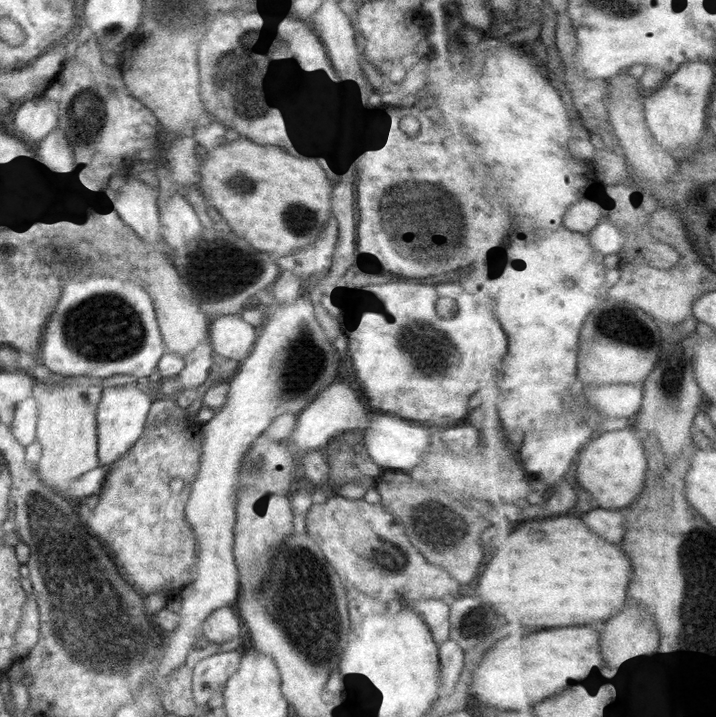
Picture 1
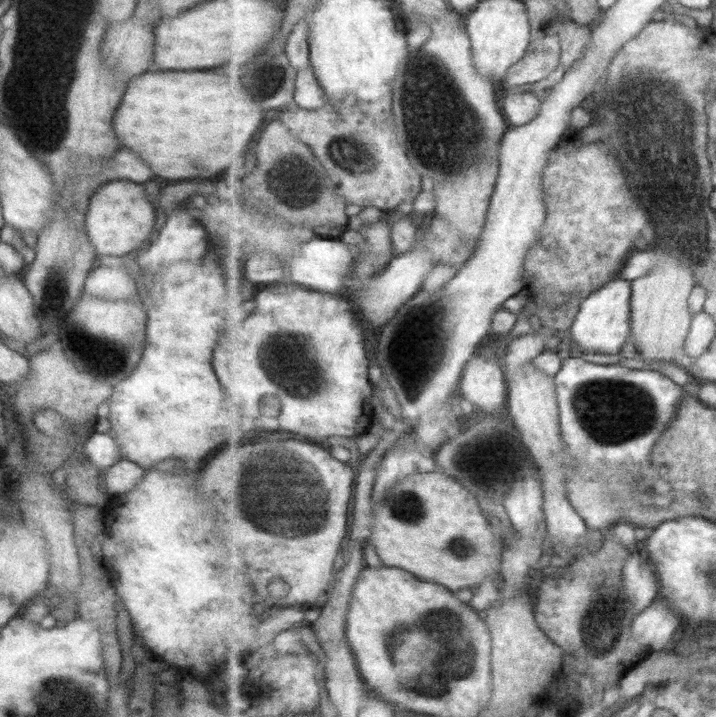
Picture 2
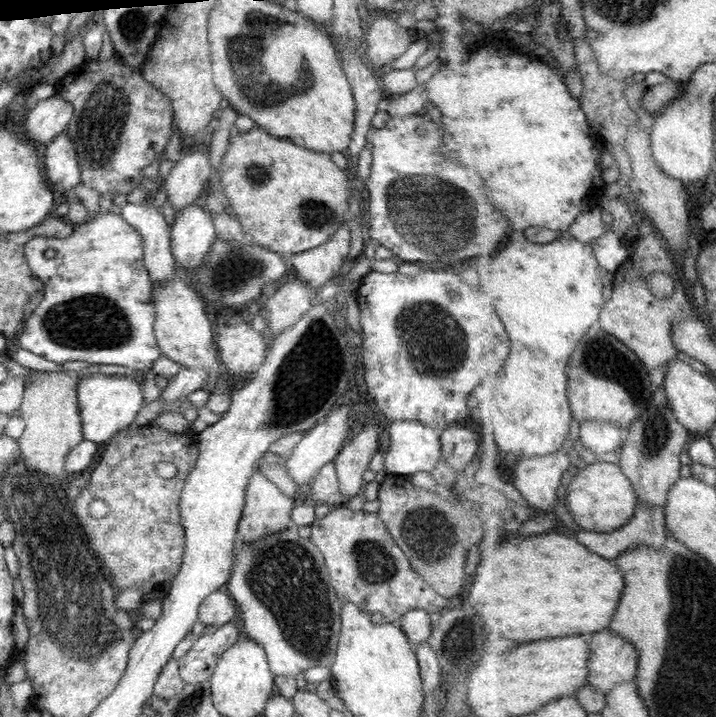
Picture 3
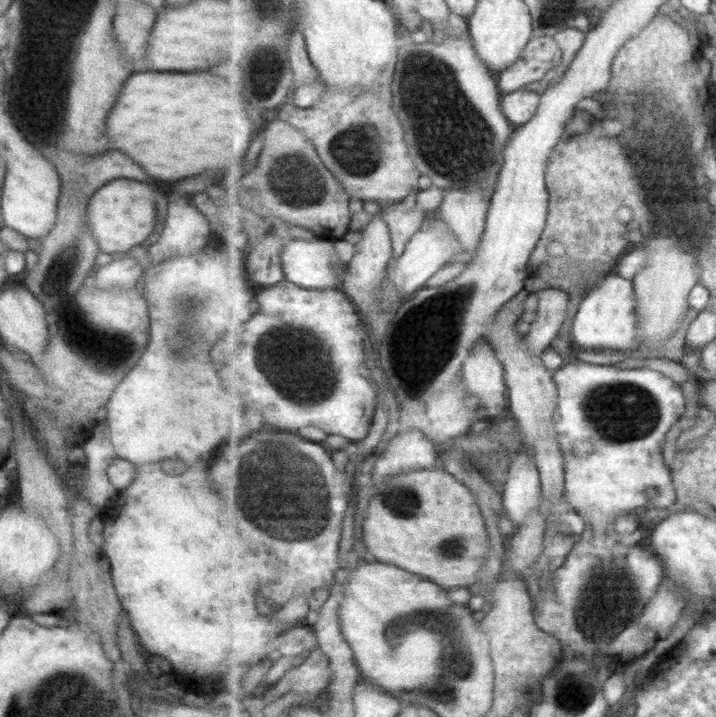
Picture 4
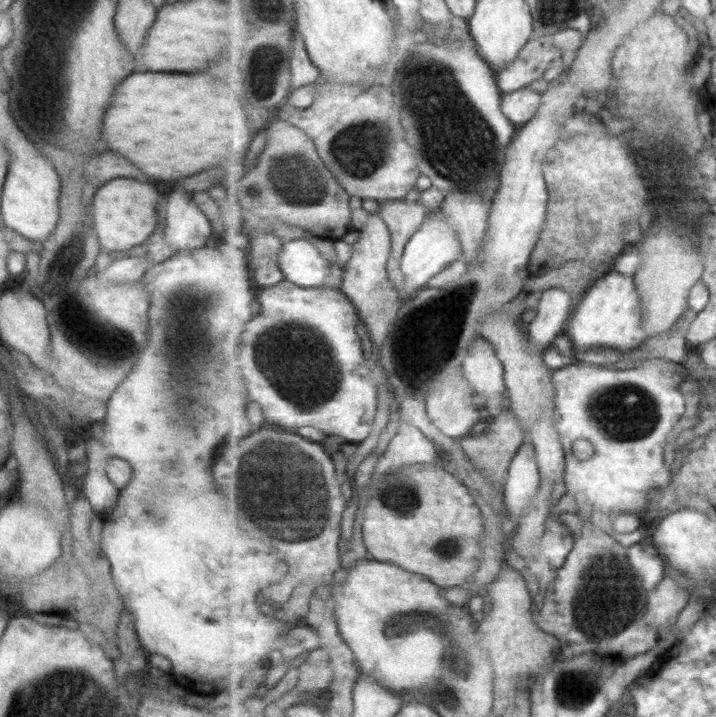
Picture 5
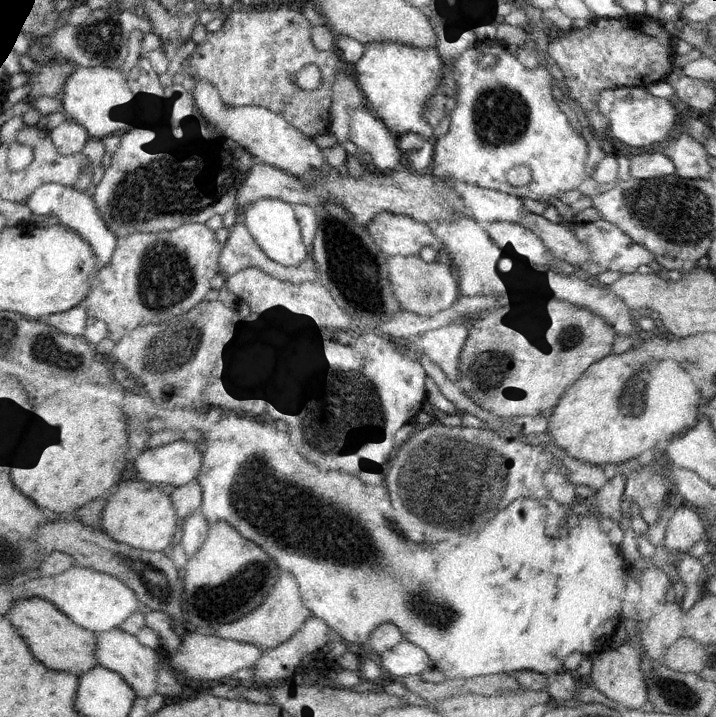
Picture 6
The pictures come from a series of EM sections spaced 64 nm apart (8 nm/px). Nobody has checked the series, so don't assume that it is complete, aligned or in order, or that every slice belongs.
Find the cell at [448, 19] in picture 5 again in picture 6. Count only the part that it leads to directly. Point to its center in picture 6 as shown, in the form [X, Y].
[48, 163]

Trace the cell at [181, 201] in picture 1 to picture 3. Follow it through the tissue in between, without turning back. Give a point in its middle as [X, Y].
[191, 232]

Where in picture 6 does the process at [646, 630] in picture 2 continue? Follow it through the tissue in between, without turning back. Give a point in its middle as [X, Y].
[689, 154]

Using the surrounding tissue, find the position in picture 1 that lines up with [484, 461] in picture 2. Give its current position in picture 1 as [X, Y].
[228, 269]

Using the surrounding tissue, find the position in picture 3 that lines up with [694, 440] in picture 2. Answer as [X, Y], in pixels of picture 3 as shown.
[6, 302]

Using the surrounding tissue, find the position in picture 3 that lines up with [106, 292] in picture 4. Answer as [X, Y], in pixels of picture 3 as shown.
[606, 424]

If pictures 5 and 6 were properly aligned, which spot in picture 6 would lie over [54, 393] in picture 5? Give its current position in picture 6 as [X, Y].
[282, 661]

